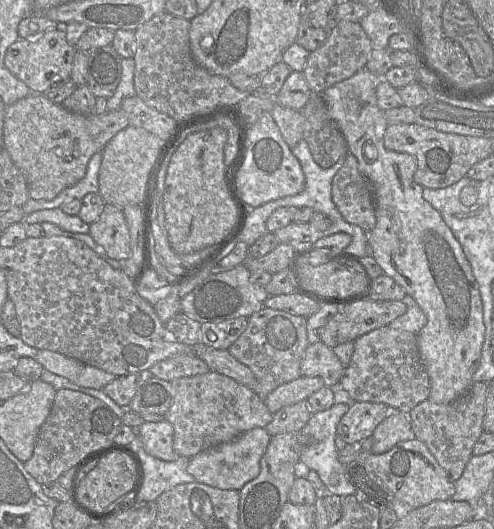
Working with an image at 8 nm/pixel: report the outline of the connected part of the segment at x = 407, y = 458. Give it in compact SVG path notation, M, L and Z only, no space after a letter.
M414 438L402 441L393 446L389 451L381 454L363 453L356 444L347 444L338 451L338 459L343 465L353 461L363 461L365 465L380 477L395 500L404 508L418 508L437 500L450 500L456 493L453 481L441 468L425 443Z

